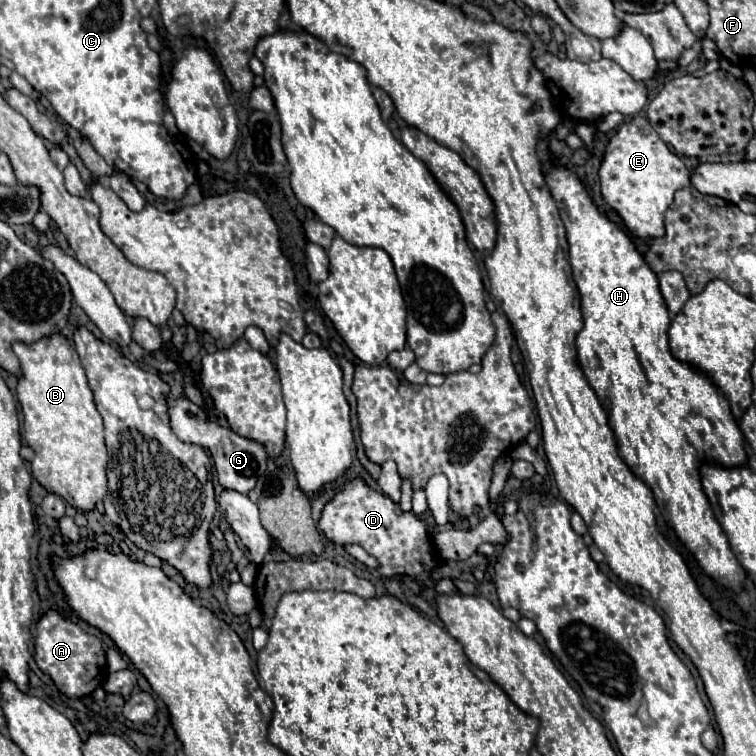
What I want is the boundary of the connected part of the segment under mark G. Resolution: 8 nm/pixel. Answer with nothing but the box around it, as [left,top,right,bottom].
[169,398,267,494]

